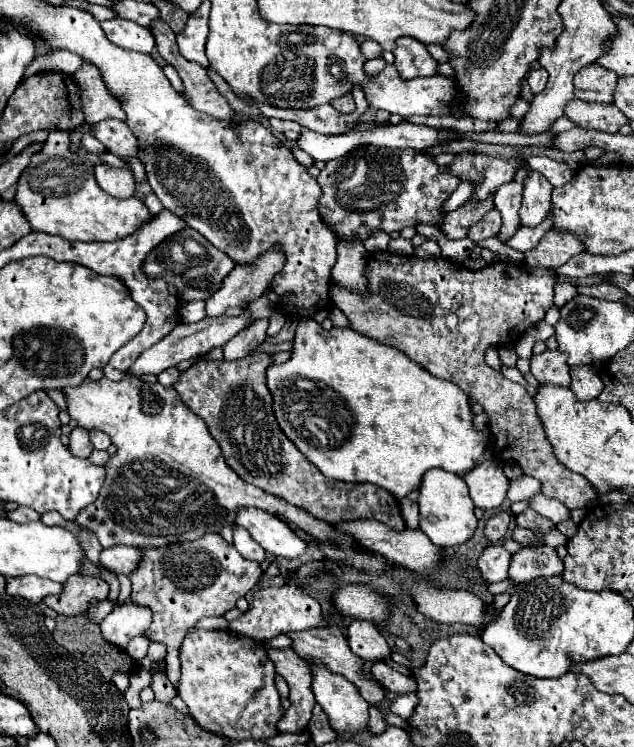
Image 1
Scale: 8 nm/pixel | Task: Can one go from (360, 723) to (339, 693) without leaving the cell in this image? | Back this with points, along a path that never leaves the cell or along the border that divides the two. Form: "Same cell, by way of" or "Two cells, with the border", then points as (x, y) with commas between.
Same cell, by way of (344, 709)

